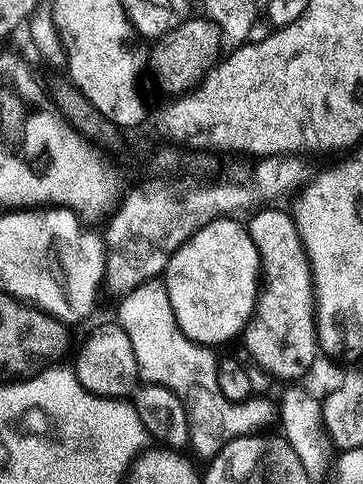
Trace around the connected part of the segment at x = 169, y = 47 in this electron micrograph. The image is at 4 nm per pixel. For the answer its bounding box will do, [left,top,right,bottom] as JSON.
[148,17,224,97]

